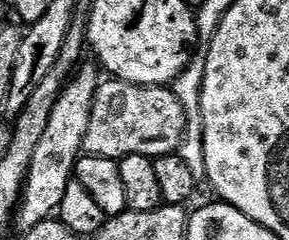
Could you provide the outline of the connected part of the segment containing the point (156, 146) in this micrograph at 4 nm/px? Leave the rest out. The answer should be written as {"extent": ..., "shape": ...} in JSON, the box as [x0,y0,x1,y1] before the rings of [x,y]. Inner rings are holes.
{"extent":[84,80,185,160],"shape":[[[105,80],[97,87],[97,94],[93,97],[94,119],[85,133],[84,153],[89,156],[108,155],[117,160],[127,154],[144,154],[147,158],[160,158],[163,154],[174,153],[181,142],[181,129],[185,126],[185,110],[179,103],[173,102],[173,98],[165,88],[154,88],[151,86],[131,86],[116,80]],[[122,122],[129,131],[122,138],[104,138],[101,130],[109,130]]]}

